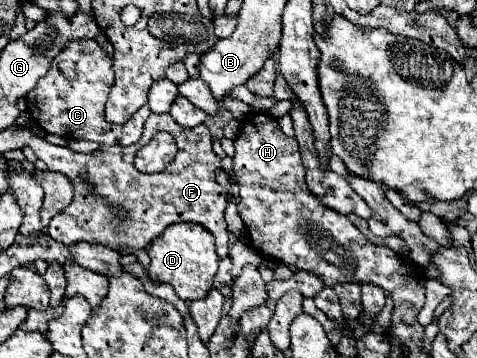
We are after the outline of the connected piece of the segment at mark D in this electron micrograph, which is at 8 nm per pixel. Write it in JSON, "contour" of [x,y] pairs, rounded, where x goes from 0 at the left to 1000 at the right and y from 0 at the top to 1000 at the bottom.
{"contour":[[[375,620],[346,637],[346,648],[312,682],[308,704],[317,715],[317,743],[308,749],[308,765],[317,777],[358,793],[375,832],[413,838],[442,810],[459,721],[451,704],[451,659],[421,626]]]}

